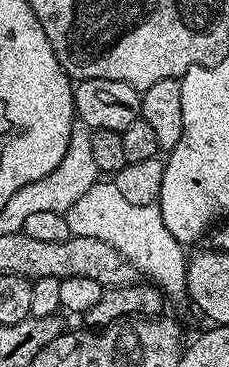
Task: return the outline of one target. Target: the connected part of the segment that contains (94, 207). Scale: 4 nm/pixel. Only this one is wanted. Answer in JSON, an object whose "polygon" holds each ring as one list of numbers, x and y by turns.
{"polygon":[[98,181,69,211,64,212,65,220,69,226,70,236,96,237,99,241,107,241,111,249,115,249,122,257,129,255,129,247,137,247,137,235,141,231,149,231,149,227,157,227,163,223,161,208,157,205,131,205,115,189,112,181]]}

